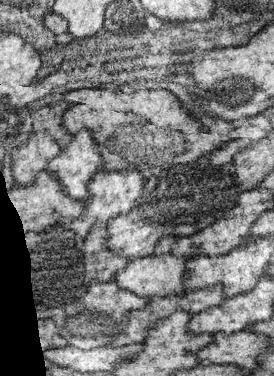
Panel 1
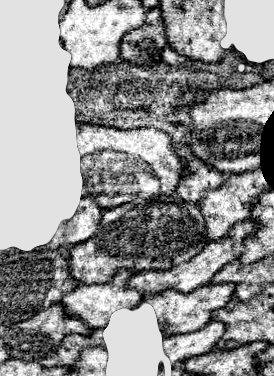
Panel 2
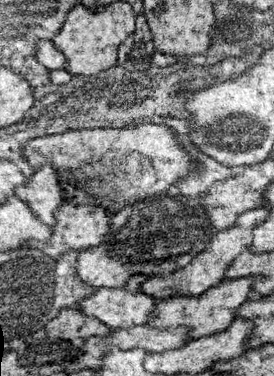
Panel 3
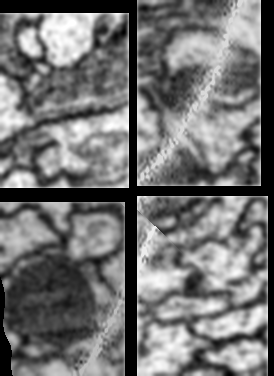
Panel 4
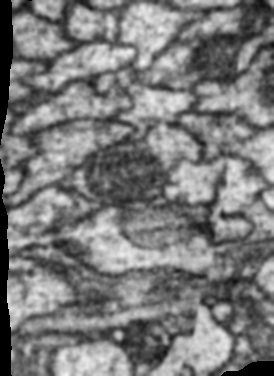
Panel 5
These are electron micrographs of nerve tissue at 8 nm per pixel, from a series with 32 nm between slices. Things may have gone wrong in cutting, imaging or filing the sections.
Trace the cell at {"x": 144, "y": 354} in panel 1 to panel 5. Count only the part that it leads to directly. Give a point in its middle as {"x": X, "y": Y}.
{"x": 150, "y": 26}

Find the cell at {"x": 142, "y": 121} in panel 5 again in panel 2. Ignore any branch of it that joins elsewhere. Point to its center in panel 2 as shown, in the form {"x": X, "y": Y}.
{"x": 112, "y": 304}

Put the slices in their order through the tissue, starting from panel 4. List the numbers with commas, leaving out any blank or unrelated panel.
4, 2, 3, 1, 5

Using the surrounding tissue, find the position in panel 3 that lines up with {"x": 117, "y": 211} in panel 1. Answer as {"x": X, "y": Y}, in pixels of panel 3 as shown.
{"x": 88, "y": 243}

